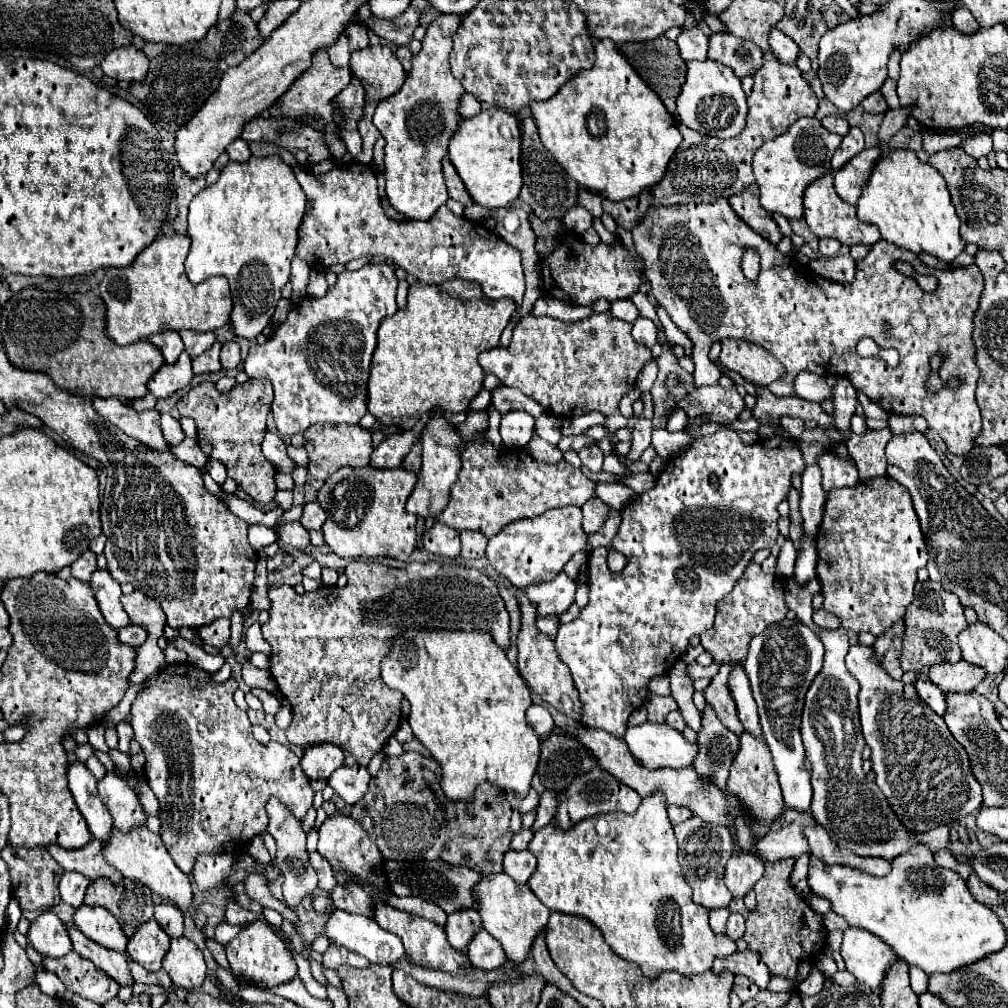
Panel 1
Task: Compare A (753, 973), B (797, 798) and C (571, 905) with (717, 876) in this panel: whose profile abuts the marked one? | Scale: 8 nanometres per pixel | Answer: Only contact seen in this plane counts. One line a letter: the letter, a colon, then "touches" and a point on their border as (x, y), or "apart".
A: apart
B: apart
C: touches (683, 873)

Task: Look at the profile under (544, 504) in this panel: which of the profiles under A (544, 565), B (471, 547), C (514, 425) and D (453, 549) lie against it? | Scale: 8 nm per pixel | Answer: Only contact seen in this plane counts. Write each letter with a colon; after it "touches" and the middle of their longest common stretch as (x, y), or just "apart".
A: touches (534, 516)
B: touches (477, 530)
C: touches (513, 447)
D: touches (449, 526)

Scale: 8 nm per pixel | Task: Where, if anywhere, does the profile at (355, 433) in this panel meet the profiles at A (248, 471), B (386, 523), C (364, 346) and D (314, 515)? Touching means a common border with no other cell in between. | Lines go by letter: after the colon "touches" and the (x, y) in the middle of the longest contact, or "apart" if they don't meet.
A: apart
B: touches (345, 467)
C: touches (329, 422)
D: apart

